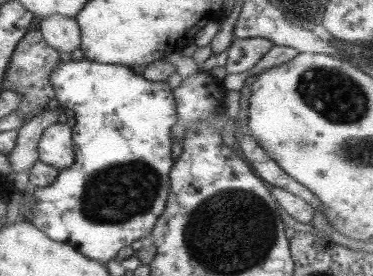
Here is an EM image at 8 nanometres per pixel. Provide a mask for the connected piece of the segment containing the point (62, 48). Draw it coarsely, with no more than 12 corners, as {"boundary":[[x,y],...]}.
{"boundary":[[69,16],[41,18],[45,42],[59,52],[81,46],[78,22]]}

